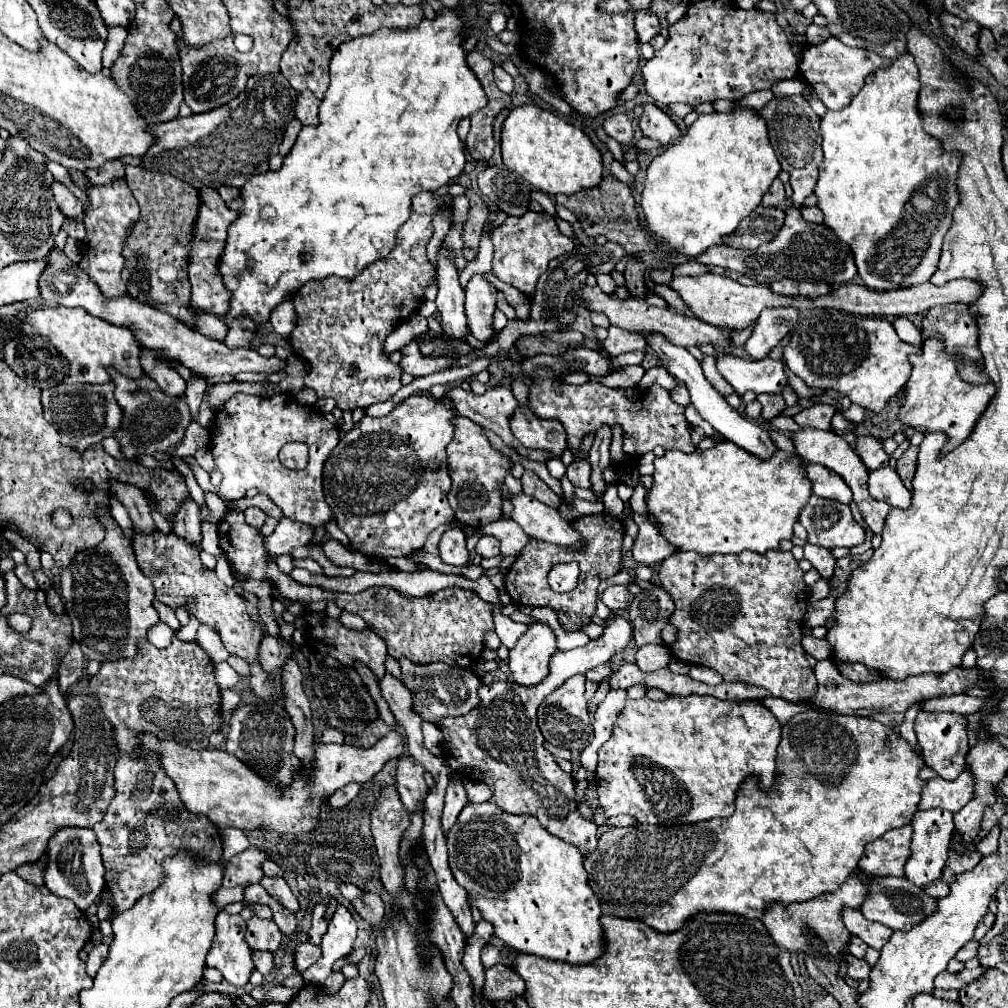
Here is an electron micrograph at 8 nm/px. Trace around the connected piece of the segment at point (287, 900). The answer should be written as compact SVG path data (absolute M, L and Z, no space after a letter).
M263 877L259 883L261 883L261 887L263 887L273 899L277 899L277 903L281 903L287 911L297 913L297 911L301 909L297 897L291 893L291 889L289 889L289 885L285 883L285 879L281 879L281 877Z

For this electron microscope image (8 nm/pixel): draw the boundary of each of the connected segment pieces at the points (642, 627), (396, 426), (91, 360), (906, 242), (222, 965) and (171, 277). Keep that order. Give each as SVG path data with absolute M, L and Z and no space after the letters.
M657 579L653 581L651 589L643 589L633 597L629 619L633 625L633 637L639 647L645 643L663 643L661 629L667 625L673 609L673 597L659 585Z
M407 397L385 417L365 415L331 451L323 467L323 493L339 529L349 539L351 551L361 551L367 557L383 559L409 557L411 553L423 549L431 531L455 517L447 501L451 477L445 455L445 447L451 443L455 429L451 425L451 407L451 401L435 403L427 397Z
M45 307L35 309L29 313L29 317L21 325L19 337L13 337L5 345L5 363L23 377L31 387L47 389L61 383L109 383L111 375L109 369L119 371L121 375L127 375L131 379L139 379L143 375L143 369L139 365L139 343L135 341L133 333L127 327L111 325L95 315L89 315L89 311L81 307Z
M901 53L901 57L897 57L889 67L883 67L881 71L875 71L873 75L869 75L869 79L865 79L863 89L859 91L857 97L853 97L853 101L841 109L841 111L827 111L821 117L821 135L823 135L823 161L819 165L819 179L817 179L817 187L815 187L815 195L819 197L817 207L823 211L825 215L825 225L831 227L839 239L843 239L845 243L851 245L853 253L855 253L855 265L859 271L859 277L863 279L863 283L869 289L875 291L891 291L891 289L901 289L901 287L911 287L917 283L925 283L931 279L931 275L937 269L937 261L939 261L939 253L941 253L941 243L945 233L951 227L953 221L953 211L959 205L959 191L957 191L957 175L959 175L959 165L961 165L961 151L945 151L943 143L929 135L927 131L923 131L923 117L921 111L917 107L917 95L919 95L921 83L919 83L919 71L917 71L917 63L913 59L913 55Z
M217 913L213 947L207 955L207 967L215 967L235 987L245 987L253 967L251 947L245 941L247 923L241 915Z
M131 165L125 167L125 179L141 207L141 217L139 217L141 221L135 223L123 247L123 255L127 259L127 265L123 269L123 279L127 281L129 295L139 303L155 307L189 323L193 331L207 335L209 339L223 339L227 335L227 323L215 315L195 313L189 303L191 285L187 281L187 265L189 265L187 255L189 255L189 237L199 207L197 189L191 187L189 183L181 183L181 179L173 175L151 173Z

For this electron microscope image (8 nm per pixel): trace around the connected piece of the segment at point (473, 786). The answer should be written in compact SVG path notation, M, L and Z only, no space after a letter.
M465 779L465 791L467 791L469 803L483 803L483 801L489 801L493 795L493 791L485 783L479 783L473 779Z

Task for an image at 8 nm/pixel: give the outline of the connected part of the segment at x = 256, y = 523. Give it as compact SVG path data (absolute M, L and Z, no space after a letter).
M247 507L245 509L245 521L249 525L253 525L253 527L261 527L265 523L265 517L267 515L261 509L257 509L257 507Z

